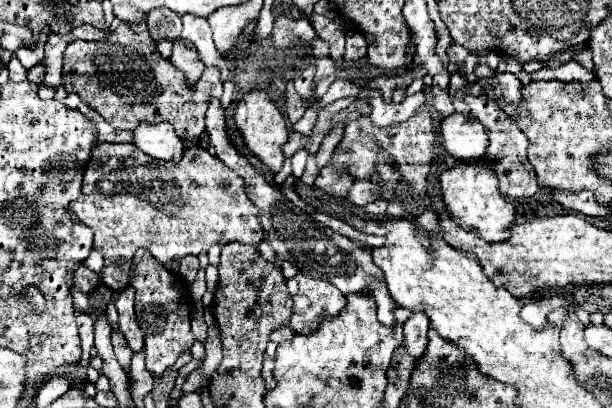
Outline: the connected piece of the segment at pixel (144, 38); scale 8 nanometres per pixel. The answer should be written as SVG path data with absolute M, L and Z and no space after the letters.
M125 25L119 29L119 43L73 41L65 49L63 65L67 93L77 93L85 105L97 111L115 129L137 129L139 123L169 121L181 139L197 139L205 131L205 111L209 99L219 99L223 85L217 67L205 67L199 83L189 87L187 79L169 59L157 51L157 43L147 31L133 33Z

